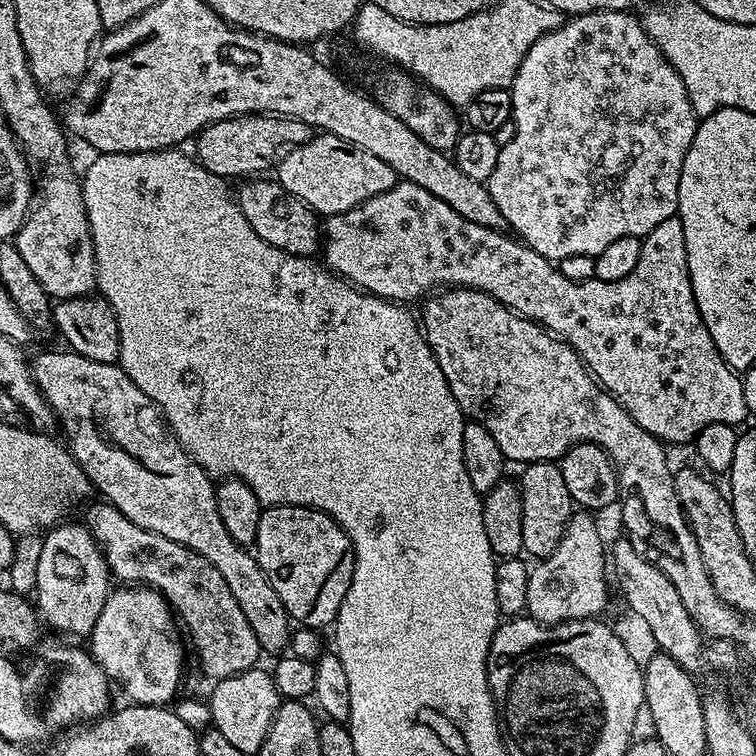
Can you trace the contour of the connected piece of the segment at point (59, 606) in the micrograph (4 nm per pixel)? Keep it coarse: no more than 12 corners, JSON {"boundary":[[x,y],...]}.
{"boundary":[[83,523],[44,536],[34,602],[53,631],[87,637],[112,588]]}

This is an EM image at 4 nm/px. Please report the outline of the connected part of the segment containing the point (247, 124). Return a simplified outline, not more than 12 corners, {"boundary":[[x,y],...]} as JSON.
{"boundary":[[231,116],[195,137],[215,176],[252,178],[308,141],[306,122]]}

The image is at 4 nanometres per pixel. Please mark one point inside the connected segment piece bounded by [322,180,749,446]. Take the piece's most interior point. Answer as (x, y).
(643, 338)

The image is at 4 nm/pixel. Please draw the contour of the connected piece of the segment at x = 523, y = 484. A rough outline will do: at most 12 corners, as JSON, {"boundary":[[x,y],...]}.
{"boundary":[[559,463],[523,465],[527,555],[558,550],[574,505]]}

